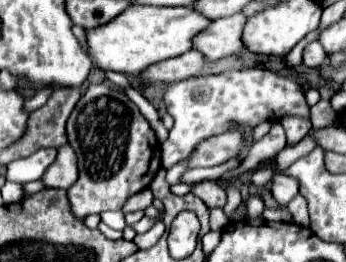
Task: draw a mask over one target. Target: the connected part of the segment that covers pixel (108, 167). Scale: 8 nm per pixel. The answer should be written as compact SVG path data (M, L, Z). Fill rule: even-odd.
M90 84L68 118L68 144L78 154L80 176L68 190L70 210L76 218L120 210L124 202L150 186L160 170L160 142L140 110L122 90L108 84Z

